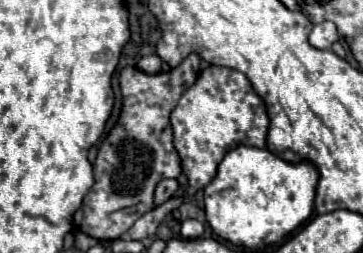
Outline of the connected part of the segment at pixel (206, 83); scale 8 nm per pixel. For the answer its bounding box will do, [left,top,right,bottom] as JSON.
[170,65,268,205]

